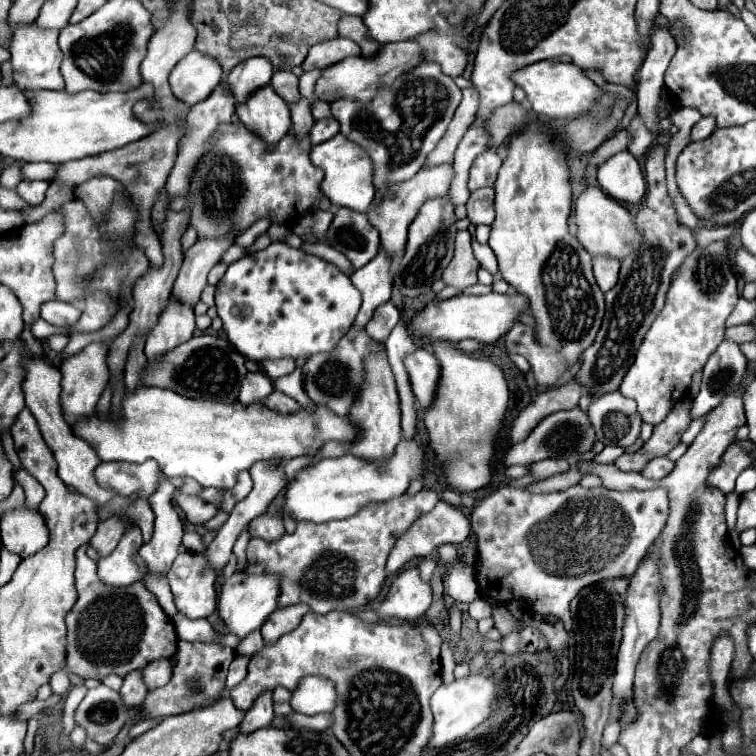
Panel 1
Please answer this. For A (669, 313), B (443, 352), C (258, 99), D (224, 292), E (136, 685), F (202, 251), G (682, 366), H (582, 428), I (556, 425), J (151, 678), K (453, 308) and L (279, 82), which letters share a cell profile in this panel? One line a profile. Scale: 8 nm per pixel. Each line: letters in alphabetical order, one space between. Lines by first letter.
A G
B
C
D
E
F
H I
J
K
L

